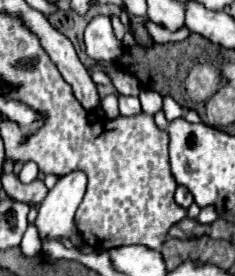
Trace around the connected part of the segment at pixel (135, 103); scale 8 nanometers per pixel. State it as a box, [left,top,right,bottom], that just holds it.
[118,96,142,116]

